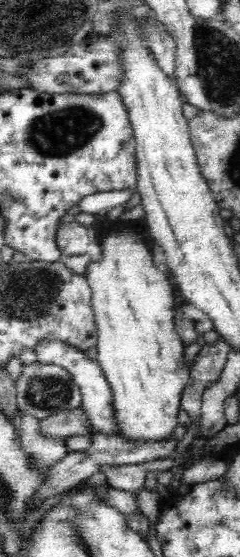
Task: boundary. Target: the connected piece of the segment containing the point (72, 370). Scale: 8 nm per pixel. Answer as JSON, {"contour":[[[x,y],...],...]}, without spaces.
{"contour":[[[41,340],[36,348],[37,360],[41,365],[57,365],[65,369],[75,385],[80,389],[82,397],[82,411],[86,413],[86,417],[93,426],[93,430],[109,435],[117,435],[117,426],[115,418],[113,418],[113,404],[111,404],[111,390],[105,375],[102,373],[97,361],[89,359],[83,351],[73,348],[68,344],[63,344],[57,340]]]}

